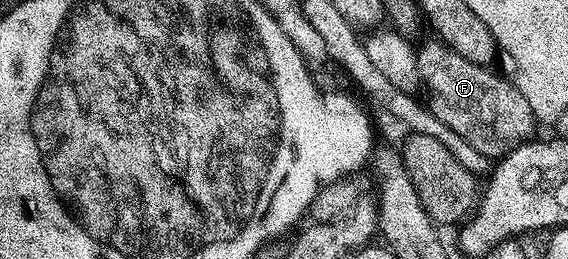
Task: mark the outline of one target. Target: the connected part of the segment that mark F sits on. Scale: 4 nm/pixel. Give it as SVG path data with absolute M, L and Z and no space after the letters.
M434 42L418 48L419 78L425 91L427 87L431 94L429 108L445 125L469 141L478 153L490 157L507 156L536 134L533 109L529 109L529 101L525 101L510 78L502 79L491 72L490 66L465 61L465 57L451 50L446 43Z

